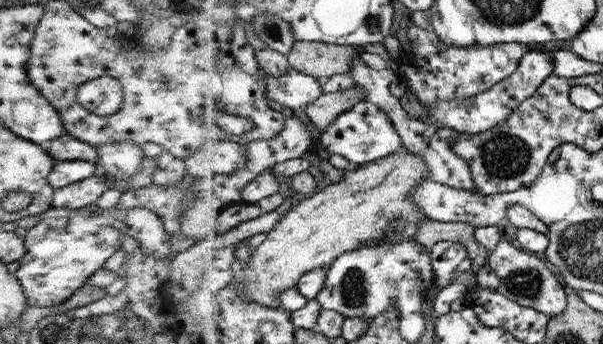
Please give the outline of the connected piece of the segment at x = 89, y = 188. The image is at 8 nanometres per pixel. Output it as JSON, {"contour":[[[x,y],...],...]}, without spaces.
{"contour":[[[99,172],[81,182],[54,189],[52,207],[69,209],[88,207],[91,203],[97,202],[108,187],[105,179],[106,176]]]}

